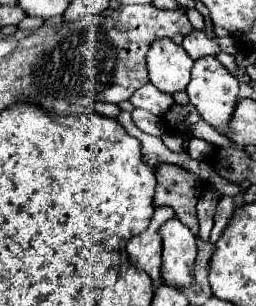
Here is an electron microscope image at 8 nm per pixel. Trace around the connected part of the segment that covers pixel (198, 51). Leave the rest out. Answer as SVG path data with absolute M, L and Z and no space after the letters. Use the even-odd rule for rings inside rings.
M192 29L192 33L188 33L188 35L184 37L182 47L186 49L186 53L188 53L192 59L200 59L200 57L204 57L204 55L216 55L218 51L228 51L228 53L232 53L232 55L236 55L236 53L240 51L238 45L236 45L230 37L226 37L226 39L220 39L220 37L212 39L212 37L208 37L208 35L206 35L204 31L200 31L200 29Z

